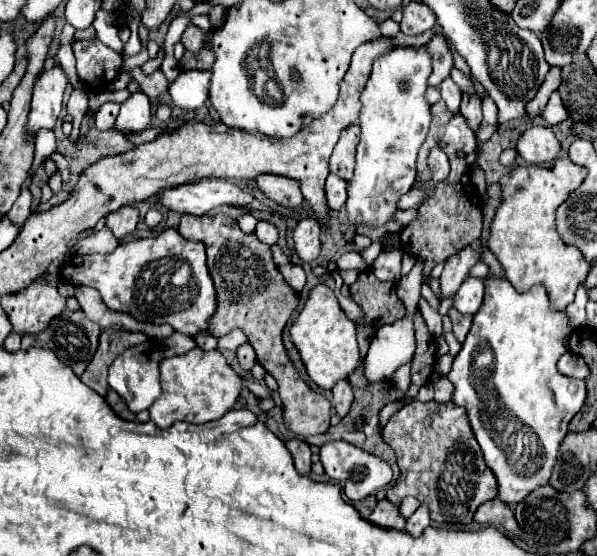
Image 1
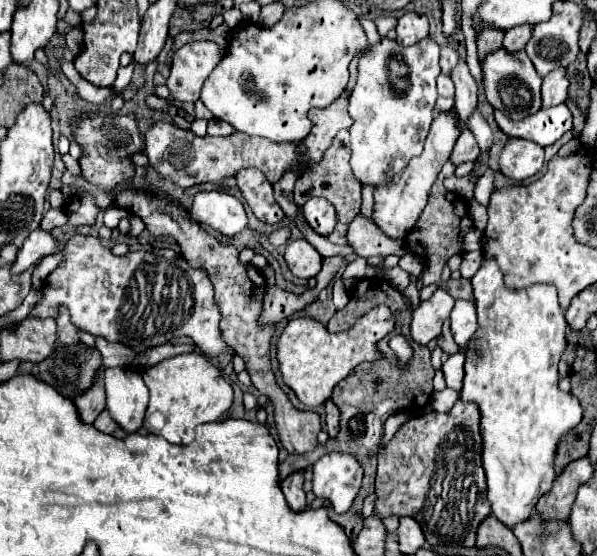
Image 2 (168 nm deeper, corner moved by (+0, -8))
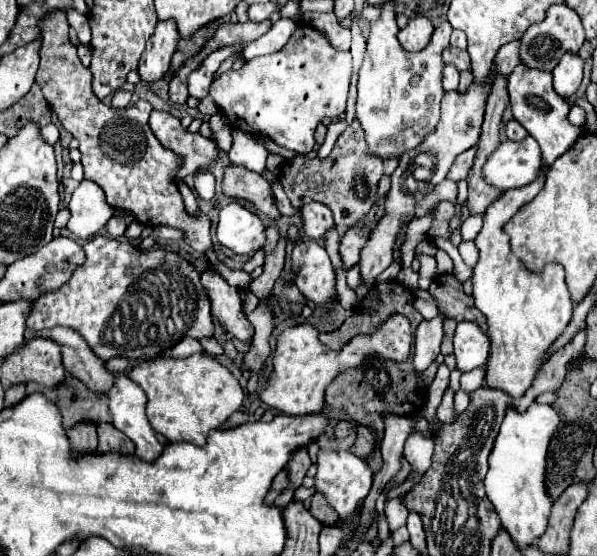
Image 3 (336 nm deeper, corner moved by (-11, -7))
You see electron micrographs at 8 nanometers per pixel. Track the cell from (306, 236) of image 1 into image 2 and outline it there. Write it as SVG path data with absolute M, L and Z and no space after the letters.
M306 238L292 240L286 246L284 258L292 274L298 278L312 278L320 272L320 266L322 266L322 256Z

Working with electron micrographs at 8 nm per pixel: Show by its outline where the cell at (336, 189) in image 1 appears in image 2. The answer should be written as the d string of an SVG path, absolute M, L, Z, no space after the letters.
M312 198L308 200L304 206L304 218L310 224L310 228L322 236L330 234L336 226L336 208L332 208L332 204L328 204L328 200L324 198Z

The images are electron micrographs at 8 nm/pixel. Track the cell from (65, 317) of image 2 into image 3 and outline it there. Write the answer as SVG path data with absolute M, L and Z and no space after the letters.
M53 327L53 329L25 333L25 341L37 339L37 337L59 343L65 371L69 375L77 375L77 379L81 379L89 387L89 391L93 391L97 395L109 393L115 377L105 369L103 361L89 349L85 339L75 329Z

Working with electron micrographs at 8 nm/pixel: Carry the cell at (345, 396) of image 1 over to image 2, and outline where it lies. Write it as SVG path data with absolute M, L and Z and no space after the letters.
M332 400L326 402L326 428L330 438L334 438L338 434L338 422L340 422L340 410L336 408L336 404L332 404Z

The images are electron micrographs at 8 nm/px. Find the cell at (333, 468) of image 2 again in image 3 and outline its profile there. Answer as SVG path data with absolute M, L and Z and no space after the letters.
M319 449L317 453L317 475L315 475L315 489L321 491L329 505L341 515L349 515L355 511L357 501L365 499L369 489L371 489L371 481L373 481L373 471L367 467L365 461L361 461L359 457L355 457L349 451L327 451L327 449Z

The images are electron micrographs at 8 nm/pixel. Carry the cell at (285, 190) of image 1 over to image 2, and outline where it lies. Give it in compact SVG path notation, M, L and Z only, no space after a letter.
M244 168L236 174L236 182L258 220L264 220L268 224L284 220L284 212L274 200L274 186L266 180L260 170Z

